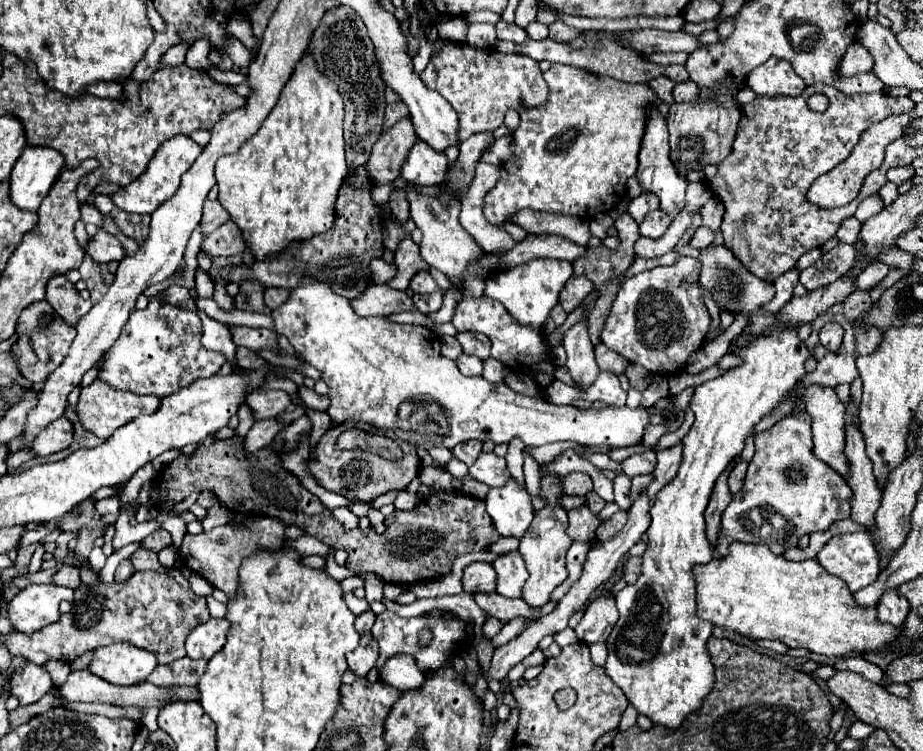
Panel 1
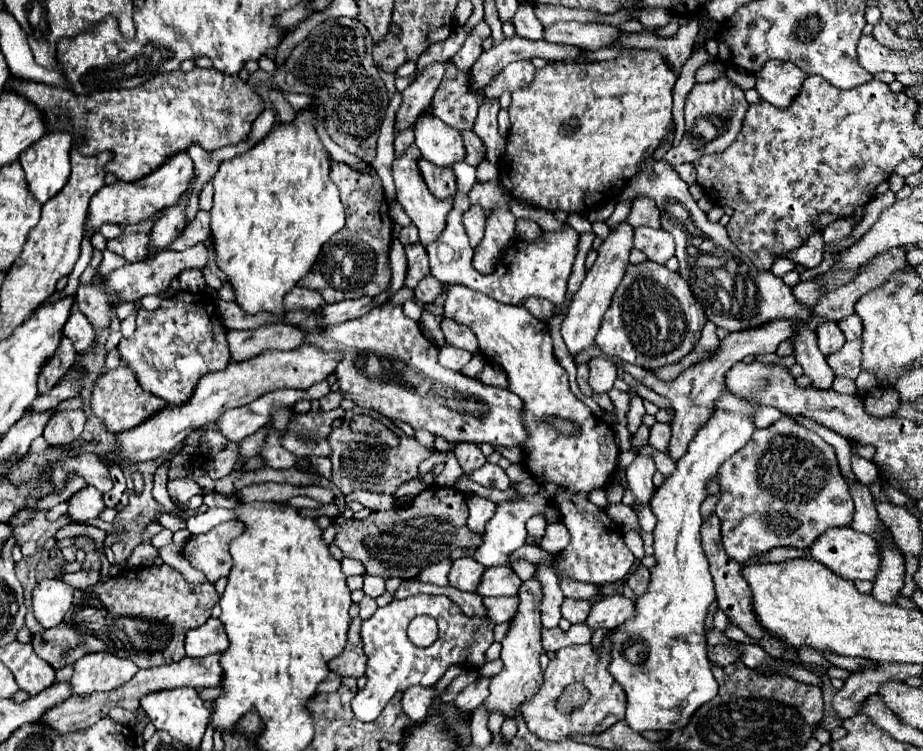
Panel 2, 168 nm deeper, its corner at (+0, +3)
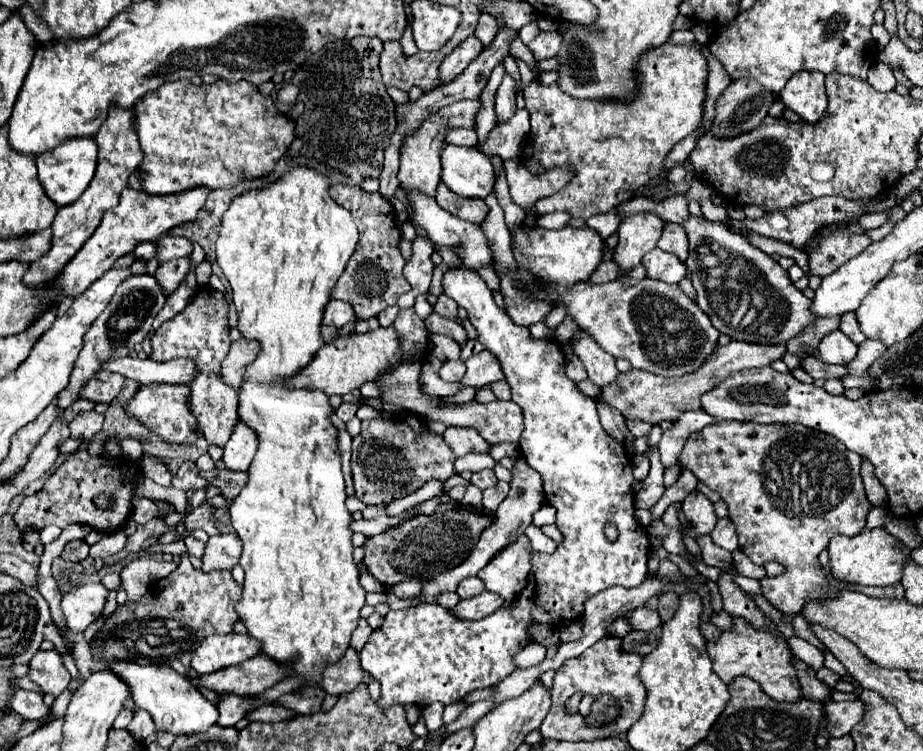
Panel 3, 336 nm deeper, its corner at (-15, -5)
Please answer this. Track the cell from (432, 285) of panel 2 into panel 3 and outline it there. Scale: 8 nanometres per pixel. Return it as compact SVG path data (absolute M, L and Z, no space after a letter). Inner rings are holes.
M445 294L439 296L439 300L437 300L437 304L435 304L435 312L437 312L439 316L443 316L443 318L457 320L457 304L455 304L449 296L445 296Z

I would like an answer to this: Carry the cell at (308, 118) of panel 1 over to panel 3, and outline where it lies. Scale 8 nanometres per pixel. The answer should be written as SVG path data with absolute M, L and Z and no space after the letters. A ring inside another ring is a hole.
M305 166L293 168L291 172L287 172L283 176L283 180L277 180L277 182L269 184L263 190L251 190L251 192L245 192L243 196L233 198L233 202L229 204L229 210L223 214L221 232L219 232L219 238L217 238L217 264L221 266L221 270L223 270L223 274L225 274L227 282L229 282L231 294L233 294L233 304L235 304L237 316L239 316L237 330L241 332L241 336L245 340L255 340L261 346L255 362L251 362L245 368L245 376L243 376L241 388L237 392L237 398L239 398L239 408L237 408L239 420L245 422L257 434L259 446L257 446L257 454L255 454L255 458L253 458L253 462L251 462L251 466L247 470L249 480L243 486L243 490L237 494L233 504L229 506L233 528L235 528L237 536L243 542L243 554L241 554L239 564L245 570L243 596L237 602L235 608L237 608L239 618L247 626L247 632L253 638L261 640L261 644L263 644L261 652L271 656L271 658L277 658L279 662L287 662L289 658L295 658L293 670L289 674L291 676L297 676L297 674L303 676L305 684L319 682L321 674L323 674L323 668L327 664L339 660L345 654L345 650L349 648L351 634L353 634L353 630L357 628L357 622L359 622L359 610L365 604L365 590L359 584L359 572L357 572L357 566L353 562L353 542L351 542L351 536L353 536L351 522L353 522L353 518L351 518L351 512L345 506L347 494L345 494L345 482L343 482L343 474L341 474L341 458L339 458L339 448L337 448L339 430L329 420L329 416L333 414L333 406L329 402L329 396L319 392L319 390L285 388L285 386L281 386L281 380L289 380L291 376L301 372L309 364L309 360L317 354L317 350L323 346L323 338L321 338L323 308L329 304L331 290L335 288L339 276L343 274L347 260L355 252L355 246L357 246L357 226L353 222L351 212L347 212L345 208L341 208L339 204L335 204L331 200L331 196L329 196L329 180L327 178L323 174L311 170L311 168L305 168Z

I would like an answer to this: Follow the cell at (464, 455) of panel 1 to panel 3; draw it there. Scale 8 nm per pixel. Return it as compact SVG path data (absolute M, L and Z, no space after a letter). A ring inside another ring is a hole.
M481 470L481 472L475 472L475 474L473 474L471 484L475 484L479 490L485 490L485 488L495 486L495 484L497 484L497 478L495 478L493 470Z

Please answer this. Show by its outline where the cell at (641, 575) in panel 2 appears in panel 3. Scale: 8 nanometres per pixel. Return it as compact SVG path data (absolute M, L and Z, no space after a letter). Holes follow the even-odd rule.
M665 592L659 596L659 616L661 616L661 622L667 622L675 616L679 608L679 596L675 592Z

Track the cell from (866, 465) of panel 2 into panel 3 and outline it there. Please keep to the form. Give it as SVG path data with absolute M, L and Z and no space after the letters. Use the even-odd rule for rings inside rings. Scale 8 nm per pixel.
M863 462L863 468L861 468L861 478L865 482L865 492L867 492L867 498L873 506L885 506L887 502L887 494L885 490L881 488L879 480L875 478L873 474L873 466L869 462Z

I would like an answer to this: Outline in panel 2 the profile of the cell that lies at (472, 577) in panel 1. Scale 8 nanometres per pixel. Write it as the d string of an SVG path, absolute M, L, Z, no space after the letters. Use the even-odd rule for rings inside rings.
M458 558L452 564L448 580L450 580L450 586L454 586L458 590L476 592L482 574L484 574L482 564L476 564L476 560L472 560L472 558Z

